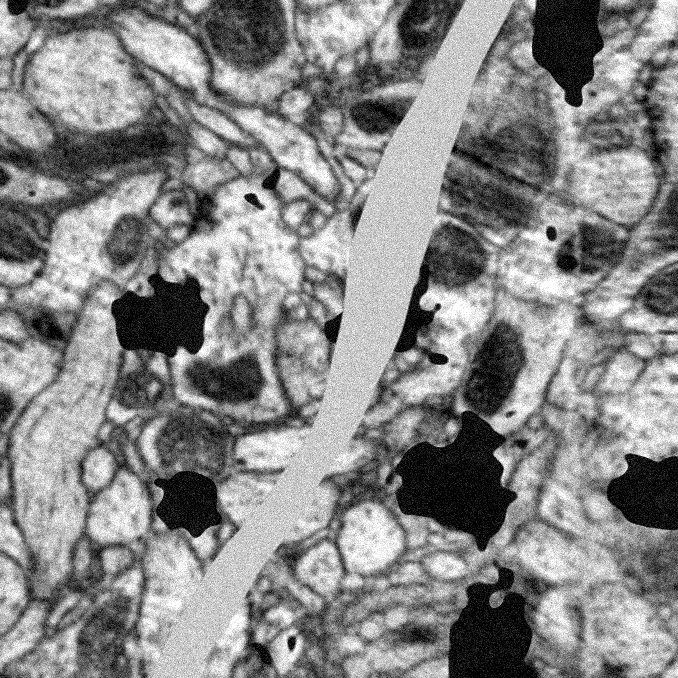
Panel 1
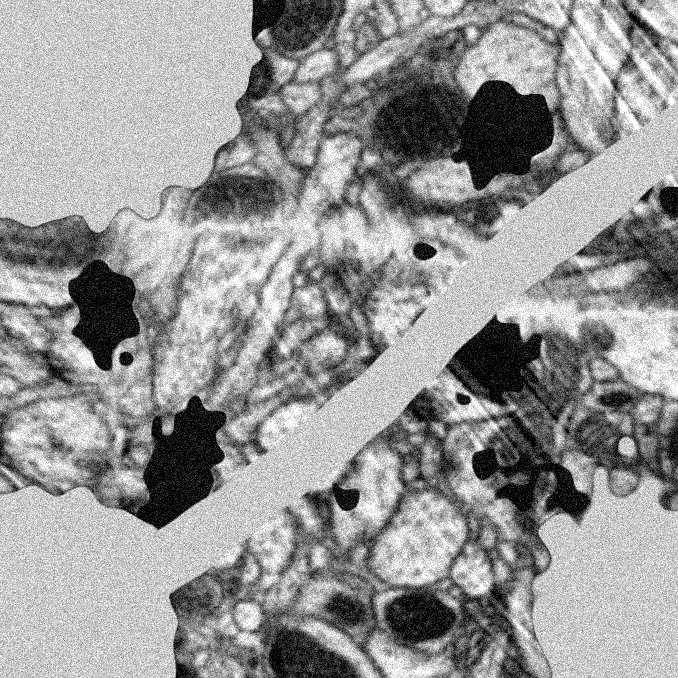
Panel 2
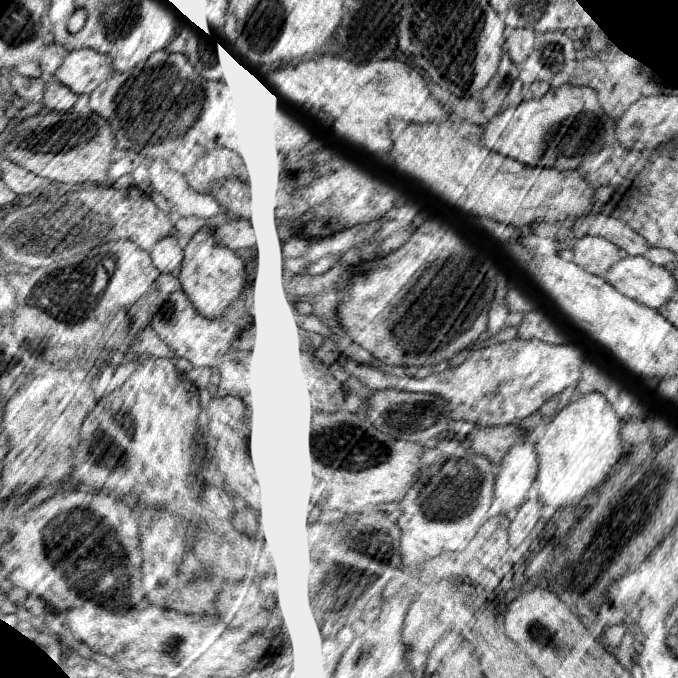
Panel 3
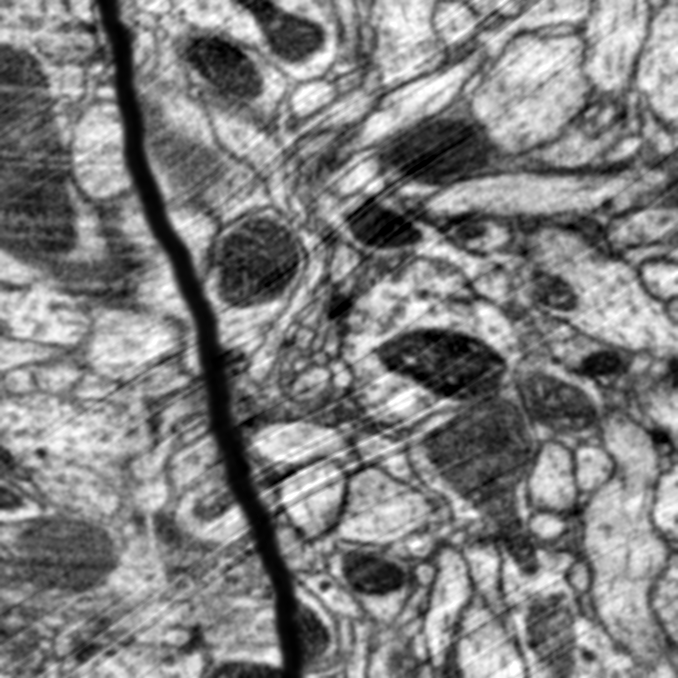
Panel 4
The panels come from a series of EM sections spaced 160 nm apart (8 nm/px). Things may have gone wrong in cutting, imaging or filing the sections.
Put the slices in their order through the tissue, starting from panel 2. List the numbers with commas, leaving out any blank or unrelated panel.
2, 4, 1, 3

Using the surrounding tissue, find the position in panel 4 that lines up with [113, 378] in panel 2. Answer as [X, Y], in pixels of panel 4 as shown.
[140, 374]

